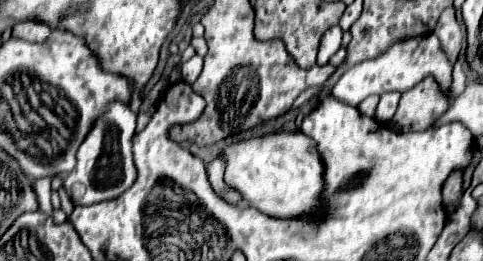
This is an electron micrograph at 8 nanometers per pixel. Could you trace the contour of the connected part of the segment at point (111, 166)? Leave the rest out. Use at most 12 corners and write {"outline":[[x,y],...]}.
{"outline":[[106,105],[64,187],[78,205],[134,185],[136,113]]}

